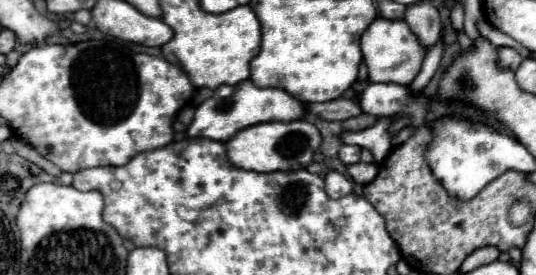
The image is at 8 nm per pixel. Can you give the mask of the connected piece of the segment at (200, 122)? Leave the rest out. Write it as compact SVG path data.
M242 81L234 87L224 85L218 87L214 91L214 95L210 99L206 99L194 115L194 121L190 123L190 127L186 129L186 137L196 139L196 137L206 137L212 141L222 141L226 143L228 139L232 139L238 131L242 131L244 127L256 125L256 123L266 123L266 121L288 121L288 119L302 119L306 113L304 103L300 103L298 99L292 99L286 91L268 87L268 89L260 89L254 87L252 81Z

